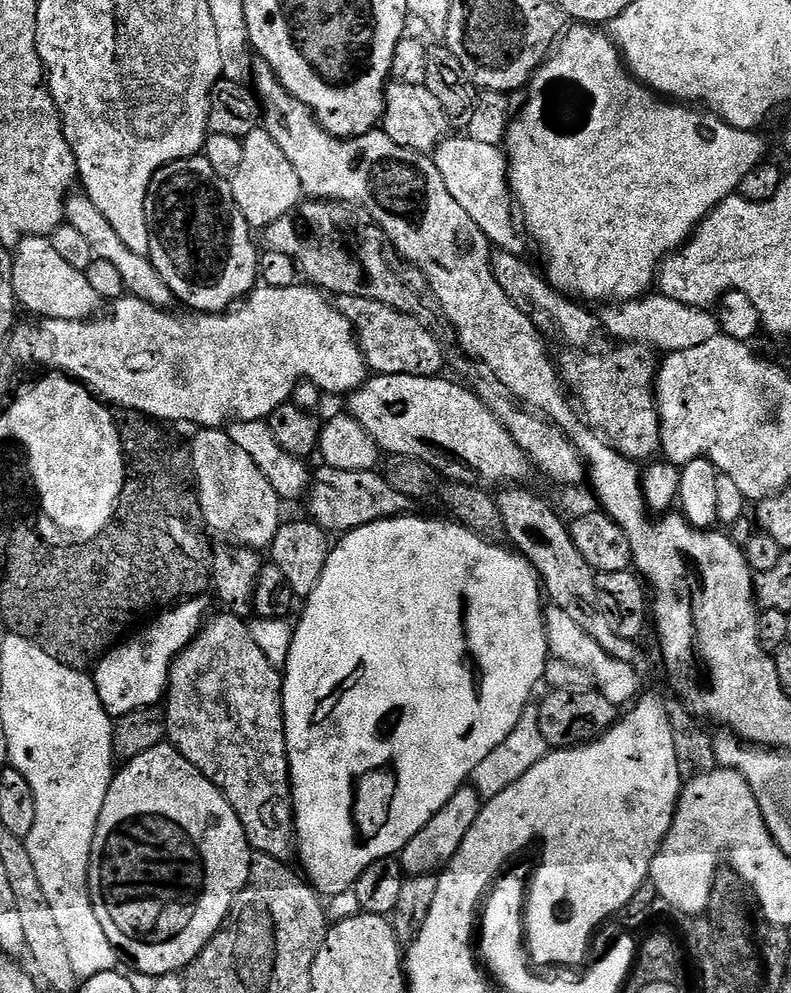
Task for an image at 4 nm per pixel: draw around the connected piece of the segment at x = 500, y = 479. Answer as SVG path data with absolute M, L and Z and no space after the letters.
M379 374L373 375L371 378L364 381L364 385L356 389L347 397L348 408L347 411L355 420L361 424L366 430L366 434L370 434L370 438L374 438L374 442L380 448L381 453L388 456L409 456L410 458L418 458L422 462L429 464L431 468L435 468L441 477L447 478L452 482L459 482L461 484L474 484L477 486L492 486L488 484L500 484L496 486L516 486L528 475L533 475L534 469L531 460L524 451L518 446L518 442L514 442L514 438L510 438L510 434L502 426L502 422L497 418L492 411L489 410L487 403L483 399L480 400L468 388L463 388L460 384L455 384L452 380L440 380L439 375L435 376L411 376L410 374L390 374L389 376L382 376Z

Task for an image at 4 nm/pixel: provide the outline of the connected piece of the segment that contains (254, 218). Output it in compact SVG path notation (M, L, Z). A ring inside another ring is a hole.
M257 126L250 135L243 137L243 141L242 162L238 166L238 174L234 174L230 181L234 202L238 210L242 210L242 218L246 218L249 226L263 230L299 209L304 188L298 182L298 170L290 166L290 158L282 154L278 142L274 142L263 127Z

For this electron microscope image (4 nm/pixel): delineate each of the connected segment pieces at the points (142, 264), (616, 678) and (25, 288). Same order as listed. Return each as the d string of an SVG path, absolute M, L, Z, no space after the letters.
M80 192L71 193L65 200L64 214L65 221L77 229L90 243L95 259L111 262L122 273L124 287L131 295L137 296L139 300L150 302L155 308L168 310L173 307L171 304L174 304L174 297L170 286L166 286L162 274L158 274L158 270L154 270L154 266L147 256L134 254L134 250L130 250L130 246L126 246L126 242L122 242L122 238L118 238L114 226L110 226L110 221L103 217L98 206L90 201L88 196Z
M555 606L545 607L544 629L551 659L570 662L570 666L578 666L578 670L586 670L586 674L594 678L595 691L601 692L612 704L623 706L627 700L632 702L637 699L642 688L640 676L636 673L637 669L602 650L602 646L598 646L598 642L594 642L594 638L590 638L590 634L586 634L586 630L582 630L582 626L578 626L578 622L574 622L574 618L566 614L566 610L558 610Z
M28 236L21 244L15 245L15 256L12 261L14 266L14 294L16 303L36 318L46 320L91 320L101 311L102 301L88 281L87 271L79 272L69 262L54 250L51 239L43 236Z

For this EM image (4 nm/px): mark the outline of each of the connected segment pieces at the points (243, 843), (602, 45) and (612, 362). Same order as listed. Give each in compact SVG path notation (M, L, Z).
M161 742L155 748L131 757L125 764L128 765L121 772L119 769L113 775L112 785L106 794L106 802L102 806L102 814L98 818L96 837L92 847L92 861L88 871L88 889L92 895L94 914L98 914L102 929L117 953L121 957L124 955L133 964L137 973L153 977L165 976L171 972L187 969L188 965L198 958L202 949L215 938L216 933L223 929L228 913L232 910L232 904L236 901L236 895L248 883L253 853L250 851L242 822L230 806L230 802L217 790L214 782L206 779L177 748L172 747L171 743Z
M582 23L572 27L569 27L560 37L554 51L532 77L530 87L527 89L528 101L525 102L524 109L520 113L515 113L514 119L508 125L506 137L508 182L512 186L515 207L519 215L520 212L524 215L523 227L526 232L528 227L527 235L530 240L532 235L533 242L540 247L540 252L544 255L542 272L553 288L584 302L638 300L641 296L649 295L651 288L648 287L651 284L653 287L657 283L660 265L692 239L701 222L726 197L737 195L742 178L746 178L746 174L750 174L754 166L765 163L767 156L764 155L768 152L768 144L762 137L756 136L760 134L755 131L730 126L722 117L715 116L714 113L699 106L689 106L661 98L628 71L619 48L607 31Z
M620 342L612 347L616 348L610 349L609 352L592 352L596 350L561 351L560 360L558 356L558 372L563 383L570 389L571 395L578 401L579 411L592 431L599 432L617 452L622 453L626 458L637 462L648 462L653 459L651 456L655 452L657 455L661 451L660 415L656 409L656 393L654 391L658 356L653 349L646 347L645 344Z

